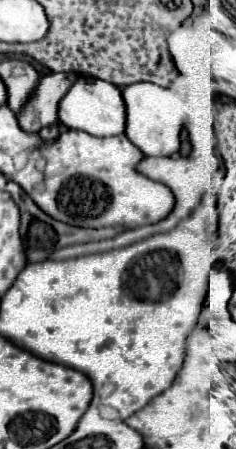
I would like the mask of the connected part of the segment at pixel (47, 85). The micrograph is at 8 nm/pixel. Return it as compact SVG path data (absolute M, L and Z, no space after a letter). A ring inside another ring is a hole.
M48 74L42 76L42 84L34 92L34 98L22 110L18 122L28 134L40 132L56 124L56 110L60 98L76 82L76 74Z

